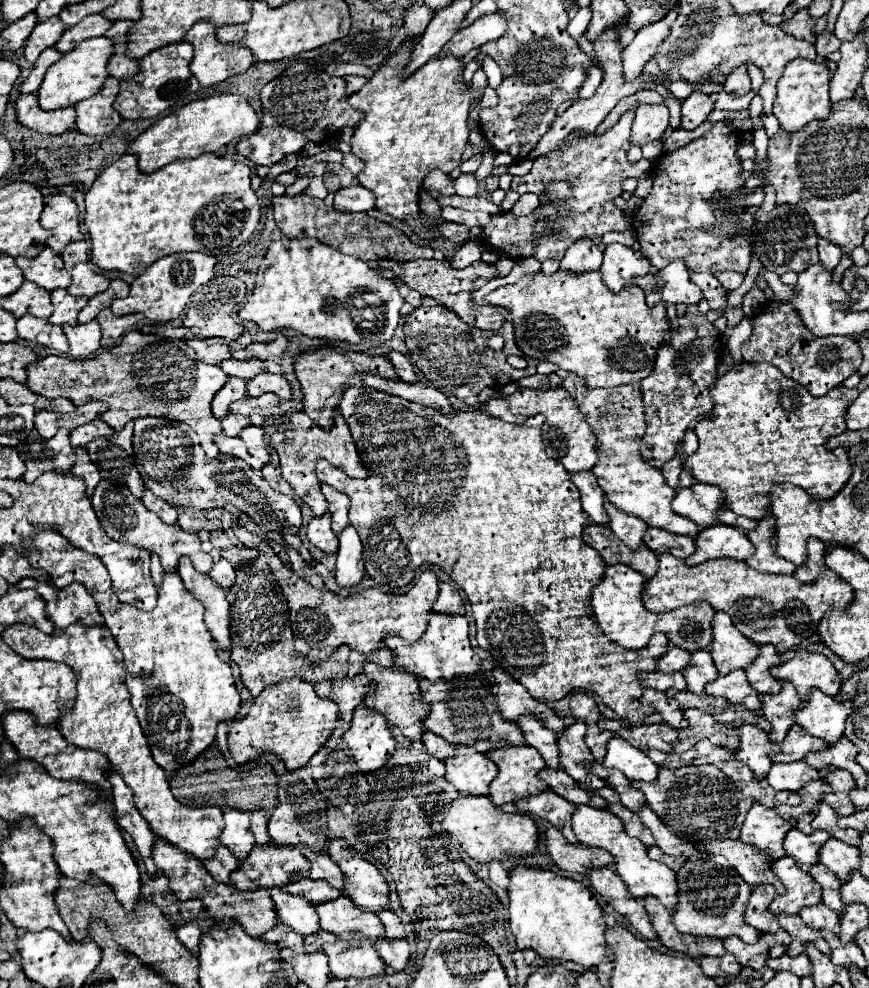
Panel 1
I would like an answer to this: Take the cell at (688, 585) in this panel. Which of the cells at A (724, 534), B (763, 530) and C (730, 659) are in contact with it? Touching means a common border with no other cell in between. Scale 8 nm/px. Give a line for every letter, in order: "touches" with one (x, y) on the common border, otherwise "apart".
A: touches (712, 559)
B: touches (762, 571)
C: touches (736, 627)

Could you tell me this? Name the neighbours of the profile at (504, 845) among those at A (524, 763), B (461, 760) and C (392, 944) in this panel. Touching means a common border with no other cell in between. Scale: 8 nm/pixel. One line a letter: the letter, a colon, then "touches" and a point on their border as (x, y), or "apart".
A: touches (492, 802)
B: touches (473, 794)
C: apart

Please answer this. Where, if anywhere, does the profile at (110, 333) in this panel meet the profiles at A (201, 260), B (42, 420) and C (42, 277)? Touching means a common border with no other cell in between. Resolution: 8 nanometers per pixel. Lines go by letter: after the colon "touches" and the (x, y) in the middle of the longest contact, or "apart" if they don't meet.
A: touches (127, 314)
B: apart
C: apart

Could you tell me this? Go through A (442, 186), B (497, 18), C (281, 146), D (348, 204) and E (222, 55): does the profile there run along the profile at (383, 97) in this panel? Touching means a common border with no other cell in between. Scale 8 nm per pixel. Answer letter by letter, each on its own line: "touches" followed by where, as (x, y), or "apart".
A: touches (430, 171)
B: touches (451, 54)
C: touches (355, 109)
D: touches (370, 191)
E: apart

